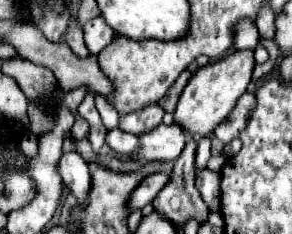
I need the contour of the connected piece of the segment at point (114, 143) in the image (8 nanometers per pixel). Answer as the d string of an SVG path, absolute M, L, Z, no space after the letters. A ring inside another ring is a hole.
M120 128L116 130L110 130L106 134L106 146L116 152L116 154L126 154L130 156L132 152L136 152L136 144L138 144L138 138L134 134L128 134L128 132L122 132Z

